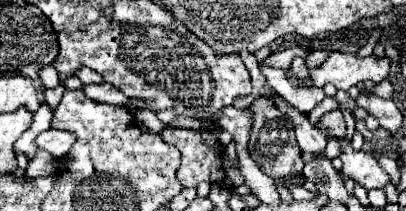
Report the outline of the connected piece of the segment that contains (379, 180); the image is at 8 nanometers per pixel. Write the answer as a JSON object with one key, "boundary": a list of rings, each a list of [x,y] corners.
{"boundary":[[[339,140],[343,146],[343,168],[339,172],[341,180],[353,180],[355,184],[365,186],[367,190],[373,188],[385,188],[385,184],[389,182],[387,172],[377,164],[377,160],[367,154],[365,150],[353,150],[351,144],[345,144],[345,140]]]}

